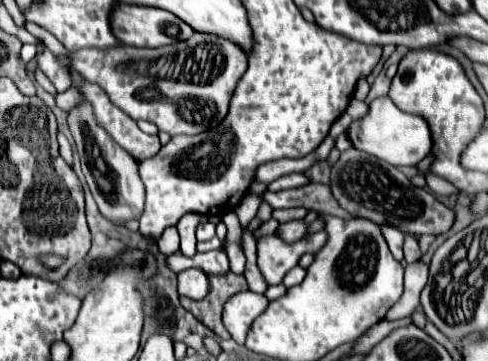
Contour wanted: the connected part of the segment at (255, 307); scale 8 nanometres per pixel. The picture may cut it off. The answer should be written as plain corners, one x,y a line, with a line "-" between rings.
246,291
232,295
224,305
224,325
236,343
244,343
252,321
268,307
264,295

